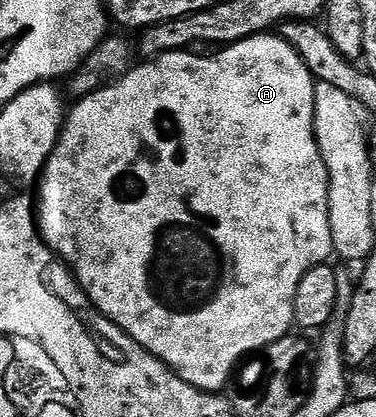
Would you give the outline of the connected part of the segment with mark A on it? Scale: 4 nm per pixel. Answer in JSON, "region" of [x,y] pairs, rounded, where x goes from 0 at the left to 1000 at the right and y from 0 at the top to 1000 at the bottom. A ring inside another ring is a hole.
{"region":[[[691,84],[686,89],[654,89],[646,98],[630,98],[620,108],[585,115],[572,122],[564,137],[537,137],[529,122],[479,122],[471,127],[441,127],[426,137],[407,137],[362,153],[332,182],[316,192],[295,197],[255,223],[239,223],[231,233],[202,240],[199,252],[186,254],[176,273],[168,309],[157,319],[157,341],[146,345],[146,357],[117,400],[109,432],[101,436],[104,472],[98,470],[98,537],[106,559],[114,561],[114,580],[136,595],[149,616],[165,621],[184,638],[197,667],[231,703],[231,712],[266,746],[287,760],[311,784],[335,794],[338,806],[378,832],[394,837],[404,851],[436,866],[447,880],[468,894],[497,923],[511,923],[519,933],[543,938],[582,938],[601,926],[617,894],[628,892],[636,863],[654,847],[676,849],[697,842],[713,827],[742,818],[750,808],[766,806],[777,796],[785,758],[779,755],[779,717],[790,698],[790,679],[835,635],[862,633],[883,614],[880,595],[880,547],[875,544],[875,506],[870,504],[870,480],[875,477],[875,439],[870,436],[870,403],[854,381],[854,362],[843,353],[838,331],[838,206],[843,197],[811,161],[811,151],[758,103],[739,84]]]}

